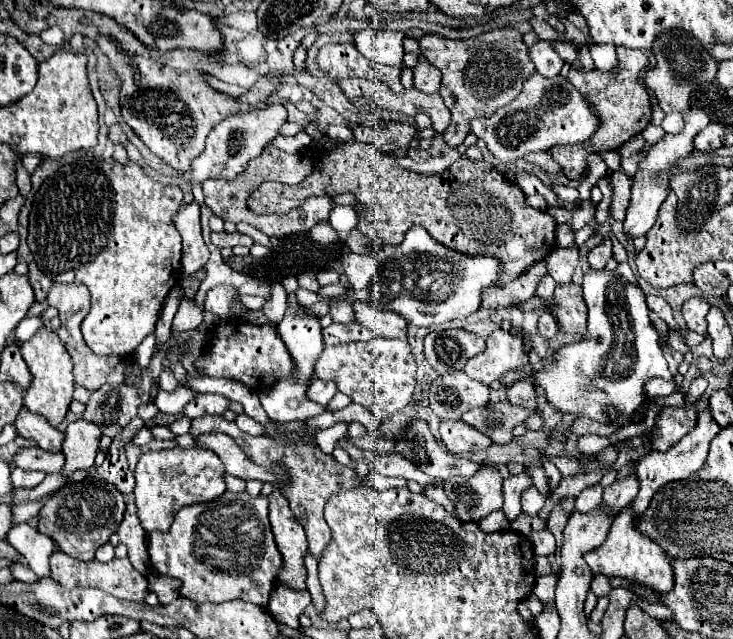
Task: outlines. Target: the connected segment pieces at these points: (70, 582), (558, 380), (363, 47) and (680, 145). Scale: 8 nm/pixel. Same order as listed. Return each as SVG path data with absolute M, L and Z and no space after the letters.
M55 550L51 554L51 578L57 580L63 588L99 588L105 590L117 598L125 598L125 600L133 600L133 602L145 602L147 594L149 594L149 582L143 574L139 574L127 558L113 558L111 562L99 562L99 560L89 560L89 562L81 562L77 558L71 558L69 554Z
M589 270L583 278L583 298L587 302L589 318L587 318L587 334L579 342L571 342L561 346L551 362L543 366L543 370L535 372L531 376L533 384L539 386L545 392L547 402L563 412L563 414L575 414L575 416L587 416L597 422L605 424L627 424L635 408L645 402L643 384L651 376L659 376L663 380L673 382L673 374L667 368L667 362L663 358L663 350L659 346L659 334L649 318L651 310L645 302L645 294L639 286L627 282L621 274L609 272L609 270Z
M363 28L355 34L357 50L375 64L387 66L401 66L403 64L403 40L405 32L395 30L377 30L377 28Z
M691 108L687 112L683 112L683 120L685 120L685 128L683 132L679 132L677 136L669 136L665 134L663 140L659 140L657 144L651 146L647 158L641 162L641 172L635 176L635 186L633 186L633 196L631 196L631 204L627 208L627 218L623 222L623 230L625 234L629 234L631 238L637 238L641 234L647 234L651 230L651 226L655 224L657 212L661 202L667 196L667 188L669 188L669 174L667 168L671 164L675 164L681 158L687 158L689 152L693 150L693 138L697 132L701 132L707 124L709 124L709 116L705 110L701 108Z

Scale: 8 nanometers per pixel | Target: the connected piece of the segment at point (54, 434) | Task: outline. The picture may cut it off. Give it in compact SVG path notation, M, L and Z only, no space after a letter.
M23 408L15 420L15 426L17 426L19 436L37 442L43 450L47 450L47 452L61 452L63 450L65 434L59 432L57 428L53 428L43 416L31 414Z

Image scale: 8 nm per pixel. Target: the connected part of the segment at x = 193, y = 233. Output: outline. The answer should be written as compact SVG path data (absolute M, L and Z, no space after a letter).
M193 200L187 206L181 206L173 216L173 224L182 238L181 266L185 274L199 272L207 262L207 246L201 236L199 222L199 204Z

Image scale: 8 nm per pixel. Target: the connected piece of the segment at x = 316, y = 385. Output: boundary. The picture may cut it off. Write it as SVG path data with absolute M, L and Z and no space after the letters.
M313 380L309 390L307 390L307 396L319 404L329 404L333 400L333 396L337 394L337 384L333 382L325 382L325 380Z

